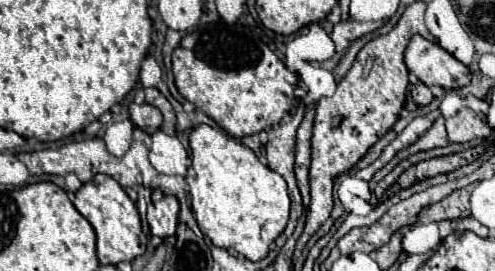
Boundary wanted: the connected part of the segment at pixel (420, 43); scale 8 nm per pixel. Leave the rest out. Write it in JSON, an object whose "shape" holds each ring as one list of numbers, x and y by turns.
{"shape":[[414,35,404,55,406,67,424,85,440,85,444,89,460,89,470,83,470,69,444,51,438,43]]}

